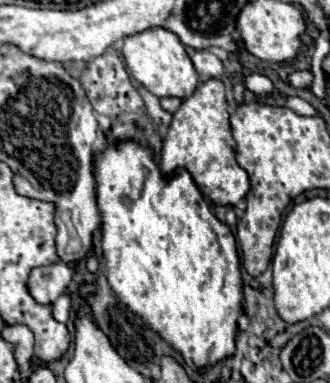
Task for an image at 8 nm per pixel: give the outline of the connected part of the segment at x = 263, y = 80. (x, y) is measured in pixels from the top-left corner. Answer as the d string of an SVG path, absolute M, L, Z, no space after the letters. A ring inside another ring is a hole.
M258 73L248 75L248 77L244 79L244 83L246 83L246 87L248 87L252 93L256 93L256 95L272 93L272 81L270 81L268 77L264 77L264 75L258 75Z

